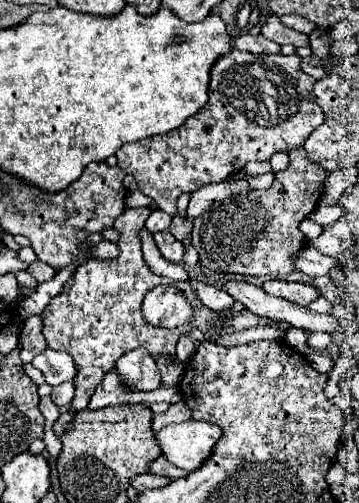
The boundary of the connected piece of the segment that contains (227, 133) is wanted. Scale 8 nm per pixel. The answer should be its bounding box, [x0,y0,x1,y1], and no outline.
[116,49,324,215]

